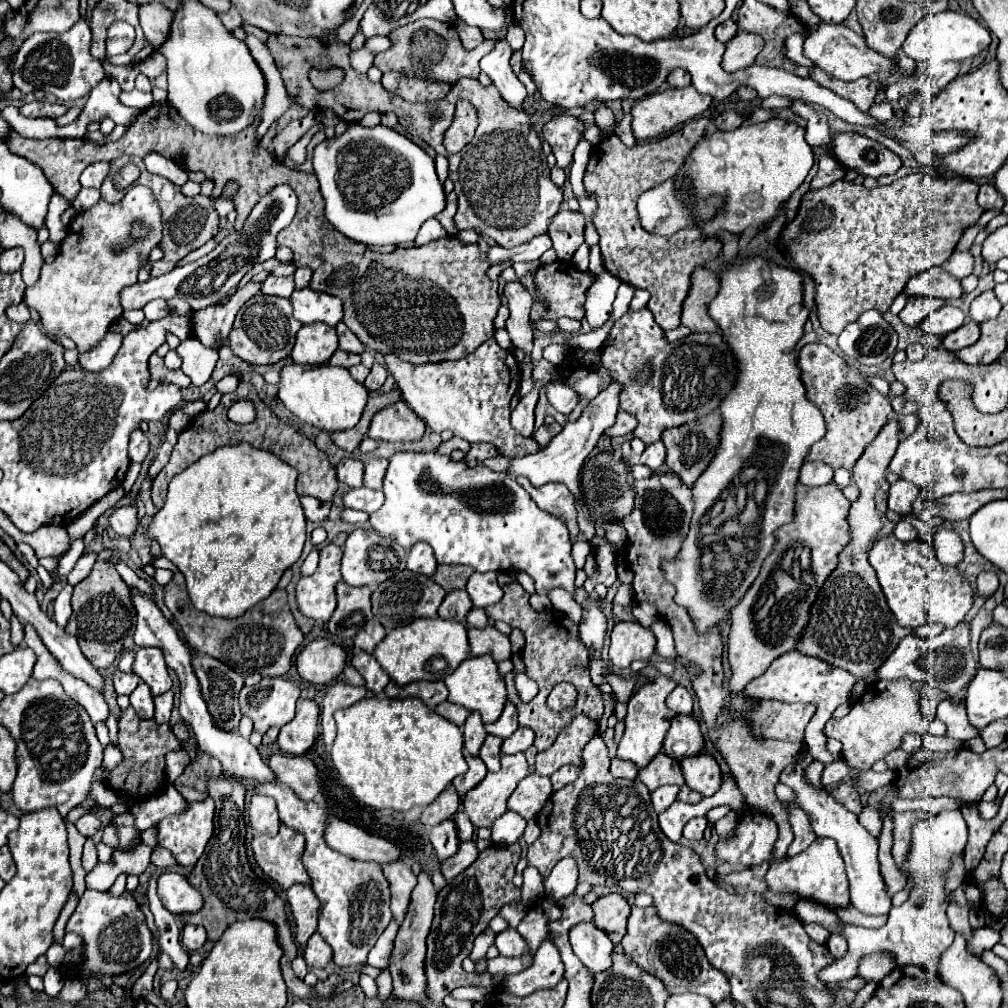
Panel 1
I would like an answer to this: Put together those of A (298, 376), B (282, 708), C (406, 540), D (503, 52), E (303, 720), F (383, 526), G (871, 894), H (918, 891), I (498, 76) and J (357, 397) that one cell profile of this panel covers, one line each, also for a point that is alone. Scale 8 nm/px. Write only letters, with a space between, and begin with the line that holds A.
A J
B
C F
D I
E
G
H

